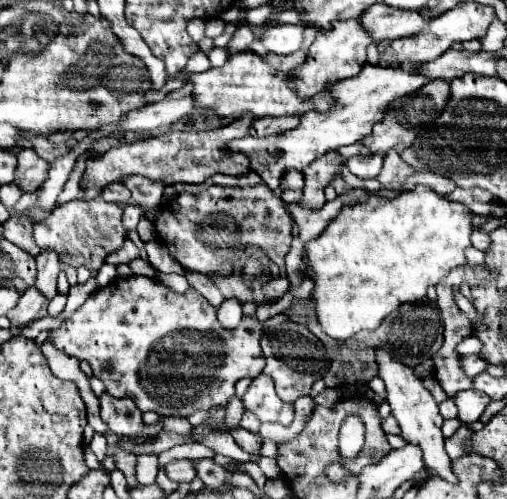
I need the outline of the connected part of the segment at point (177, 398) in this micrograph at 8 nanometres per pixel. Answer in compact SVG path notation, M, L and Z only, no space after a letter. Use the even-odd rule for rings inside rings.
M128 276L114 278L108 286L100 288L100 292L90 294L58 330L50 332L50 340L58 350L64 350L80 362L88 362L110 396L128 396L142 412L152 410L158 416L190 416L194 410L210 410L214 404L226 404L234 396L234 384L240 378L254 378L264 370L260 350L262 334L264 324L256 318L242 320L234 330L222 328L214 316L214 306L194 288L178 294L154 278Z

